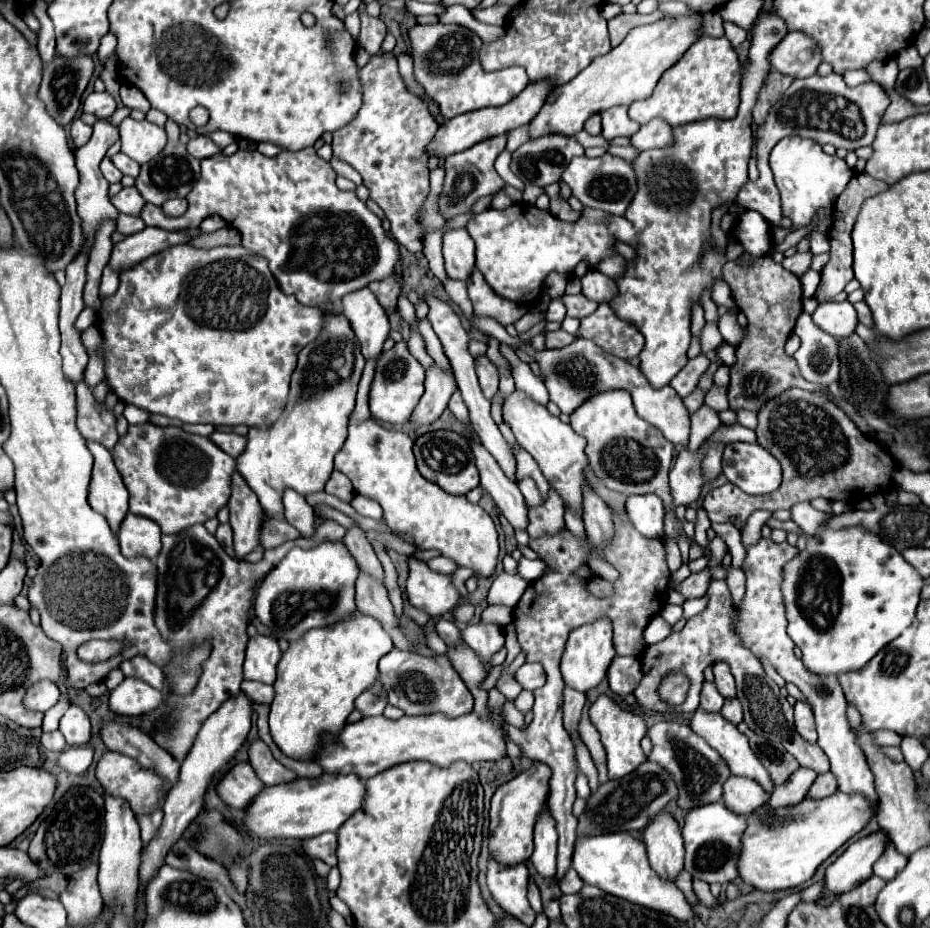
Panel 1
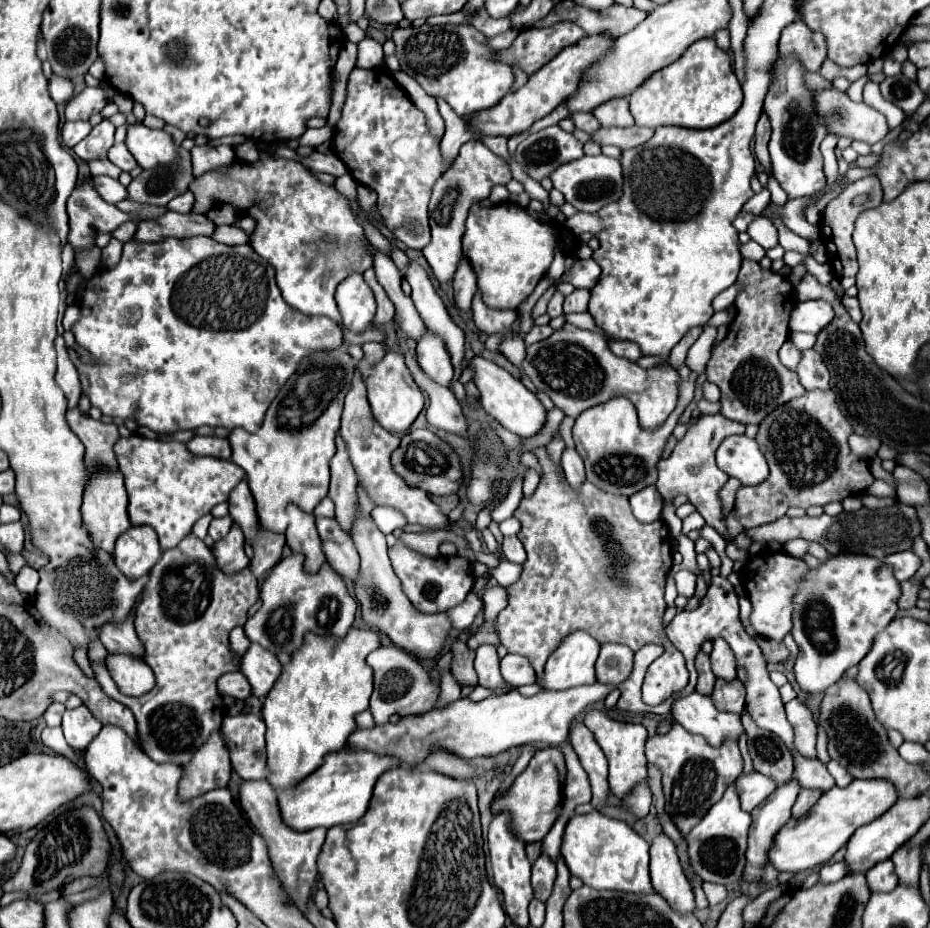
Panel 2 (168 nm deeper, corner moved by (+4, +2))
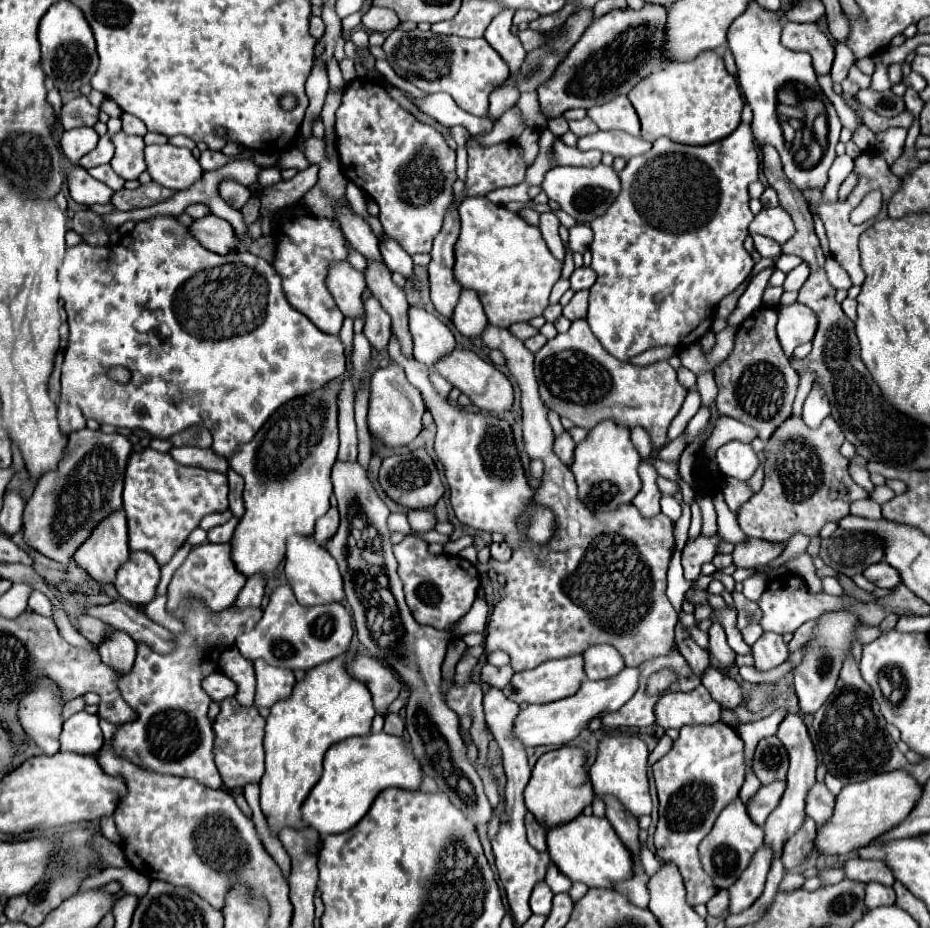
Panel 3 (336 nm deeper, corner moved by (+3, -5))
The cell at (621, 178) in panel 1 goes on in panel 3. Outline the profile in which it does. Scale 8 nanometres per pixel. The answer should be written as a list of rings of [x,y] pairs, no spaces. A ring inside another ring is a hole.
[[[557,166],[551,168],[541,184],[543,192],[549,200],[555,200],[563,212],[573,216],[575,220],[589,224],[597,216],[601,216],[617,198],[619,194],[619,176],[609,166],[595,166],[595,168],[573,168],[573,166]]]

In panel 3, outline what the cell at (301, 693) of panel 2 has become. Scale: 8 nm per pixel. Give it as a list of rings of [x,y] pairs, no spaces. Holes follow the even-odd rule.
[[[353,652],[311,668],[305,680],[295,684],[287,700],[271,706],[265,728],[265,774],[259,782],[261,810],[271,836],[279,836],[279,830],[285,826],[297,830],[307,826],[301,818],[301,804],[321,778],[321,762],[329,746],[351,736],[371,734],[371,720],[375,716],[373,700],[363,682],[347,676],[347,656],[353,656]]]

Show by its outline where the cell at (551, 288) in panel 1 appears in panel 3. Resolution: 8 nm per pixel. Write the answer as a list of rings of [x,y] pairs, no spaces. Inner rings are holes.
[[[543,212],[541,214],[541,222],[539,222],[539,230],[541,230],[541,236],[545,238],[551,254],[559,260],[563,260],[565,252],[563,252],[563,244],[561,244],[561,238],[557,234],[559,230],[559,220],[553,212]]]

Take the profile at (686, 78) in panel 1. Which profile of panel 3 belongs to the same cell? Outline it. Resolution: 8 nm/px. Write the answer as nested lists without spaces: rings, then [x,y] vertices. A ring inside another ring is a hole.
[[[707,50],[687,62],[671,62],[663,70],[653,72],[651,76],[643,78],[627,94],[627,98],[631,100],[633,108],[637,110],[639,120],[641,120],[641,138],[643,140],[653,142],[661,136],[667,136],[669,140],[673,140],[677,144],[681,142],[681,144],[689,144],[689,146],[703,146],[703,144],[711,144],[711,142],[717,142],[717,140],[729,136],[739,126],[741,112],[745,106],[735,76],[731,76],[725,70],[723,58],[711,50]]]

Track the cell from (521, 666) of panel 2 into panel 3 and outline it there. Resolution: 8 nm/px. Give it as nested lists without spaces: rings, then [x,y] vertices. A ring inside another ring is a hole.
[[[485,664],[481,668],[481,682],[491,686],[491,688],[505,688],[509,684],[513,676],[513,670],[511,666],[503,666],[503,668],[497,668],[497,666],[491,666],[491,664]]]

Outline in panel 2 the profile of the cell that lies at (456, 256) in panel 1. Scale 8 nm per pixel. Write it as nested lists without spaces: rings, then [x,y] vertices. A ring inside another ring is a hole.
[[[462,255],[460,263],[458,263],[458,269],[454,273],[454,299],[456,299],[456,305],[462,311],[468,311],[474,293],[476,293],[474,269],[470,269],[470,261],[466,261],[466,257]]]

